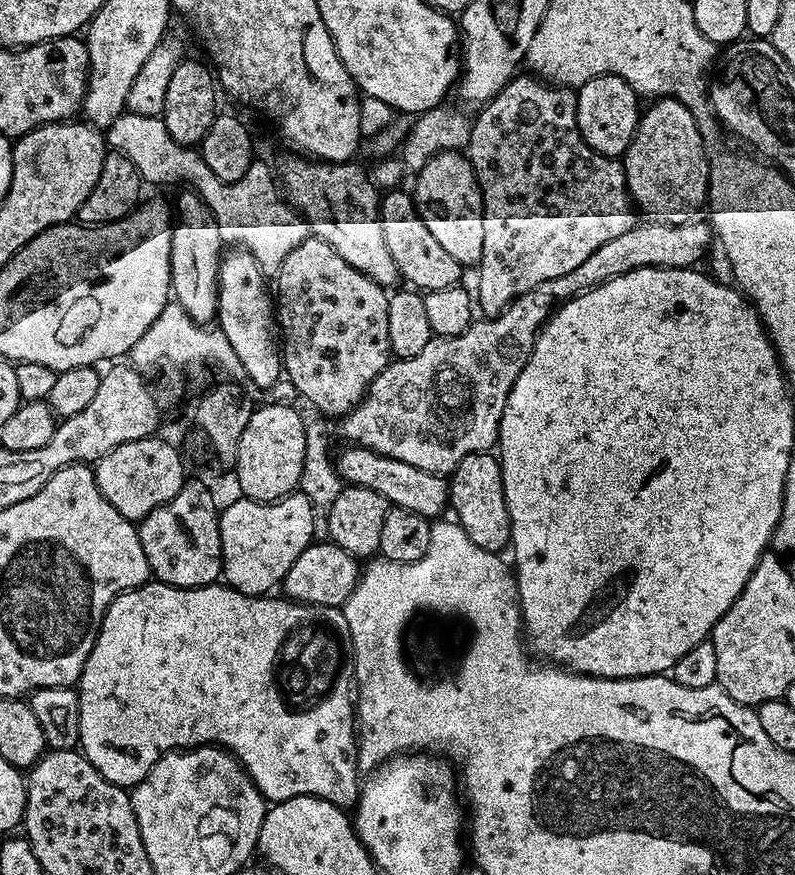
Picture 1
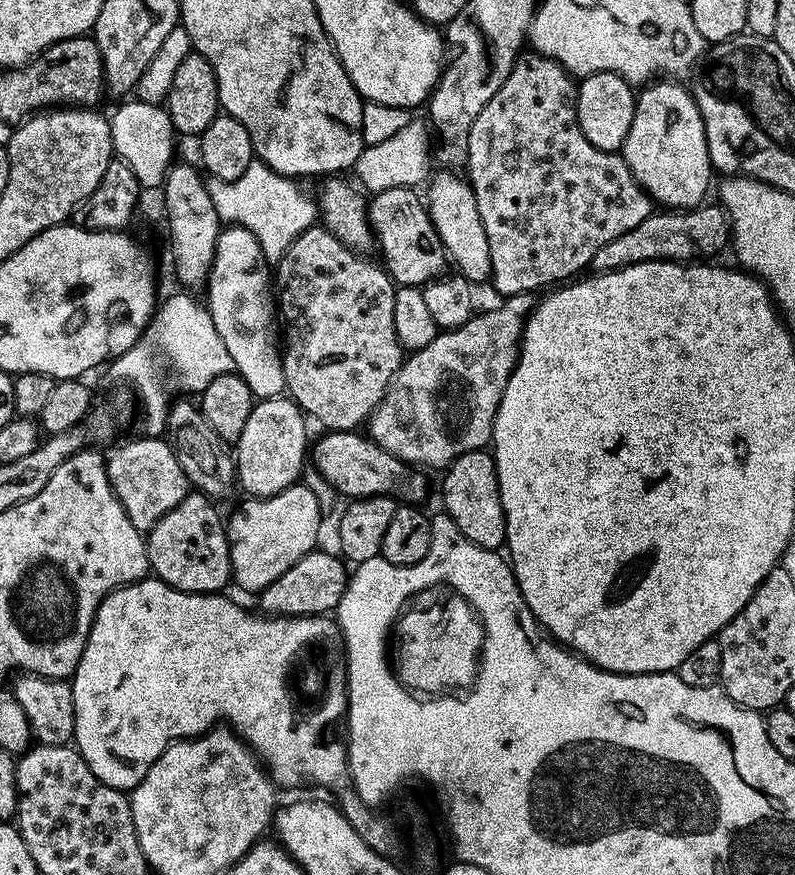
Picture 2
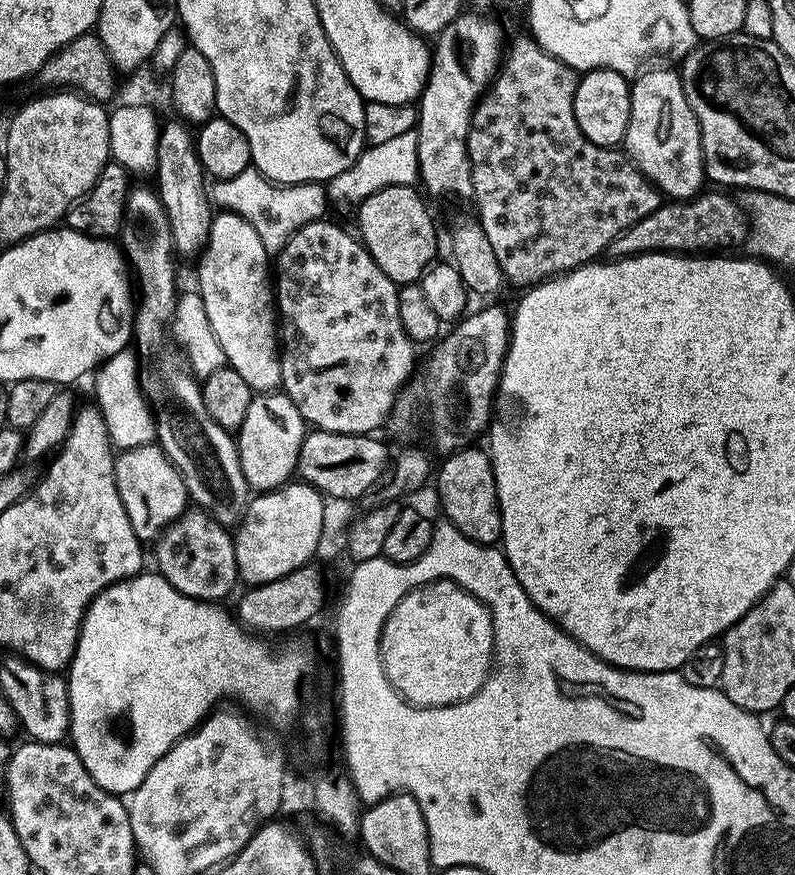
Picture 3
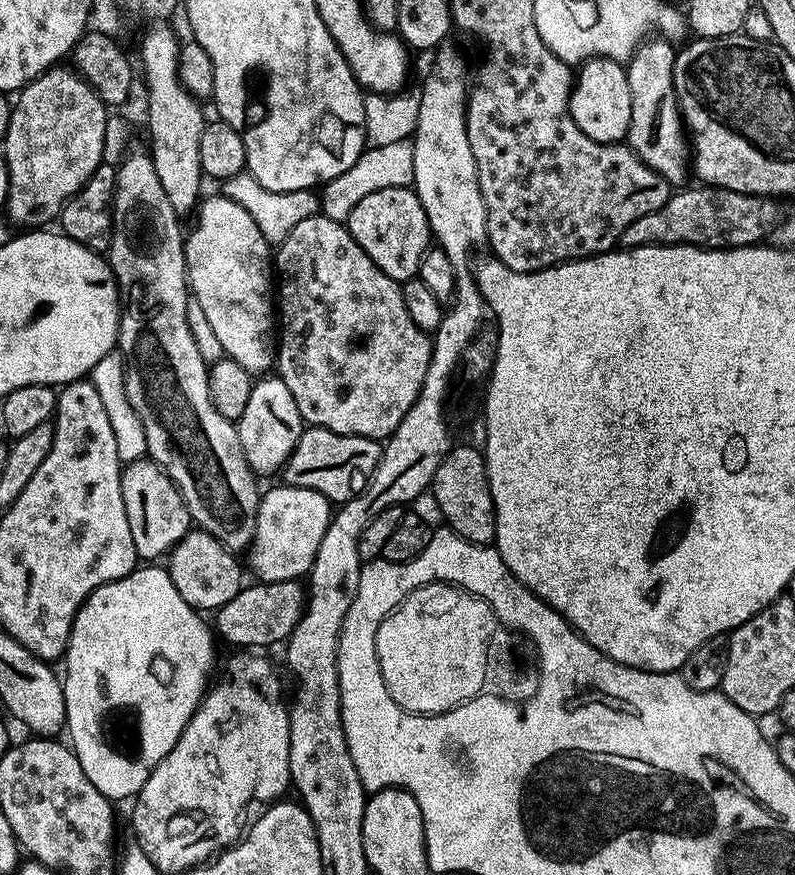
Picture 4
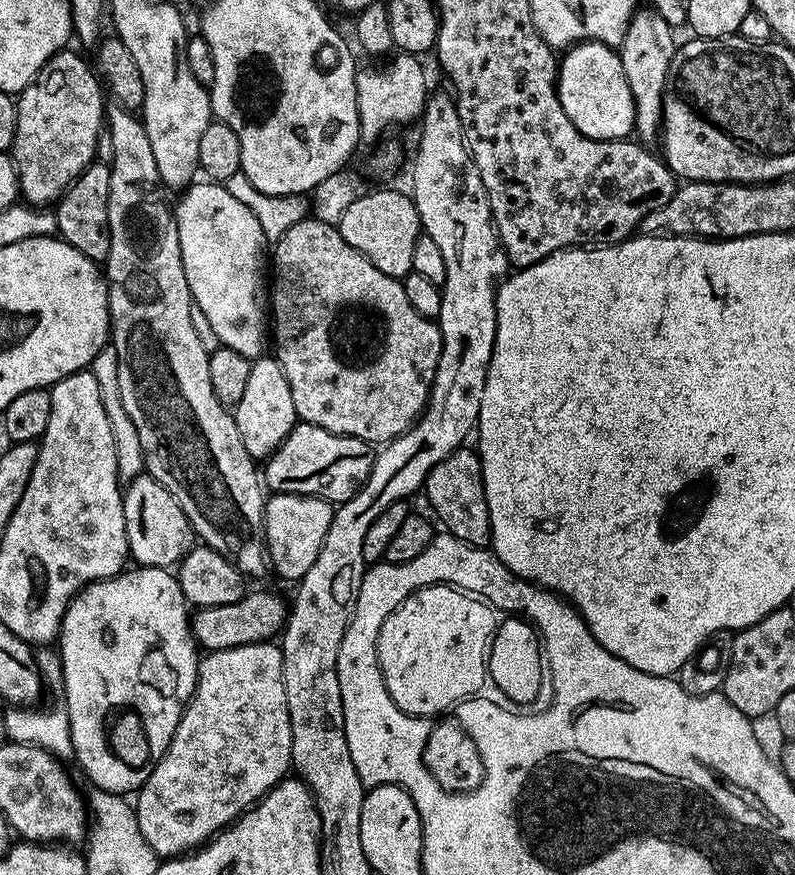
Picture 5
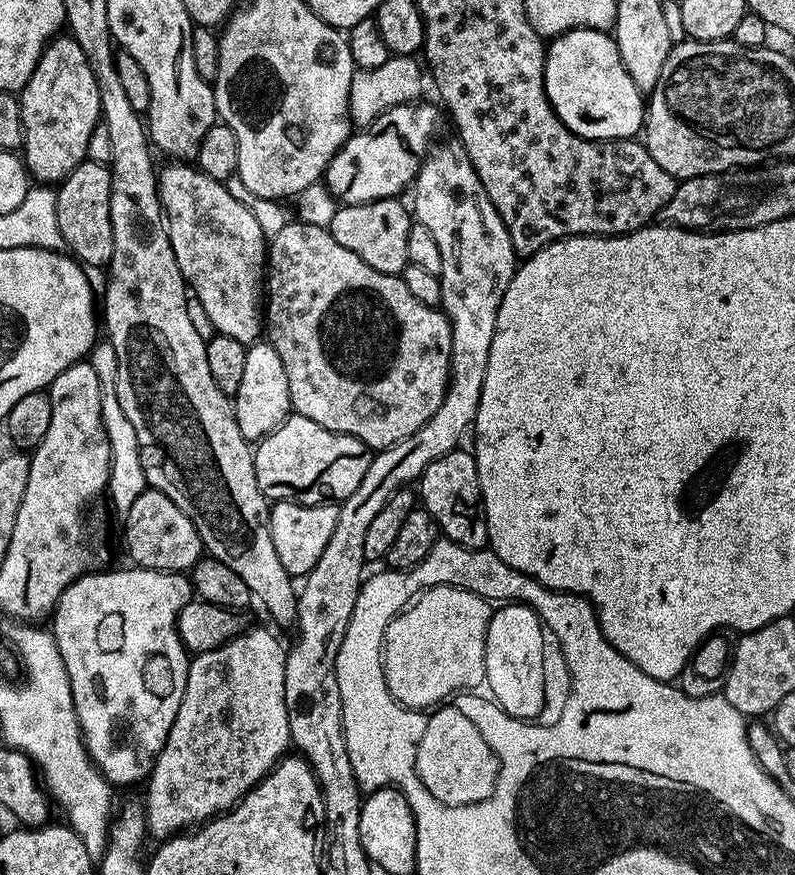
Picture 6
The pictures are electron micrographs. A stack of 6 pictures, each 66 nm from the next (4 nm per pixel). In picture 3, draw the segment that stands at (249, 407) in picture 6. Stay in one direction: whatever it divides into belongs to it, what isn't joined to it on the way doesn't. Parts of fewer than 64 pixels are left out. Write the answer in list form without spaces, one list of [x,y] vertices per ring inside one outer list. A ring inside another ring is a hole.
[[[283,391],[261,392],[253,395],[250,410],[235,437],[238,458],[242,462],[242,474],[249,489],[263,494],[273,488],[283,488],[296,472],[300,447],[306,435],[306,421]]]

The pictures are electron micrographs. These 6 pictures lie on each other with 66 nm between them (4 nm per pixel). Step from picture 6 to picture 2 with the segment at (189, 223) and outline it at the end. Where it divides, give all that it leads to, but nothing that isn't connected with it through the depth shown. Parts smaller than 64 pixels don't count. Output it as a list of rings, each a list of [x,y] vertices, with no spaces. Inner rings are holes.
[[[221,227],[214,250],[212,269],[206,285],[208,313],[218,326],[222,346],[234,358],[235,373],[250,386],[257,401],[275,400],[285,395],[284,358],[278,339],[278,305],[274,299],[274,276],[267,258],[250,230]]]

